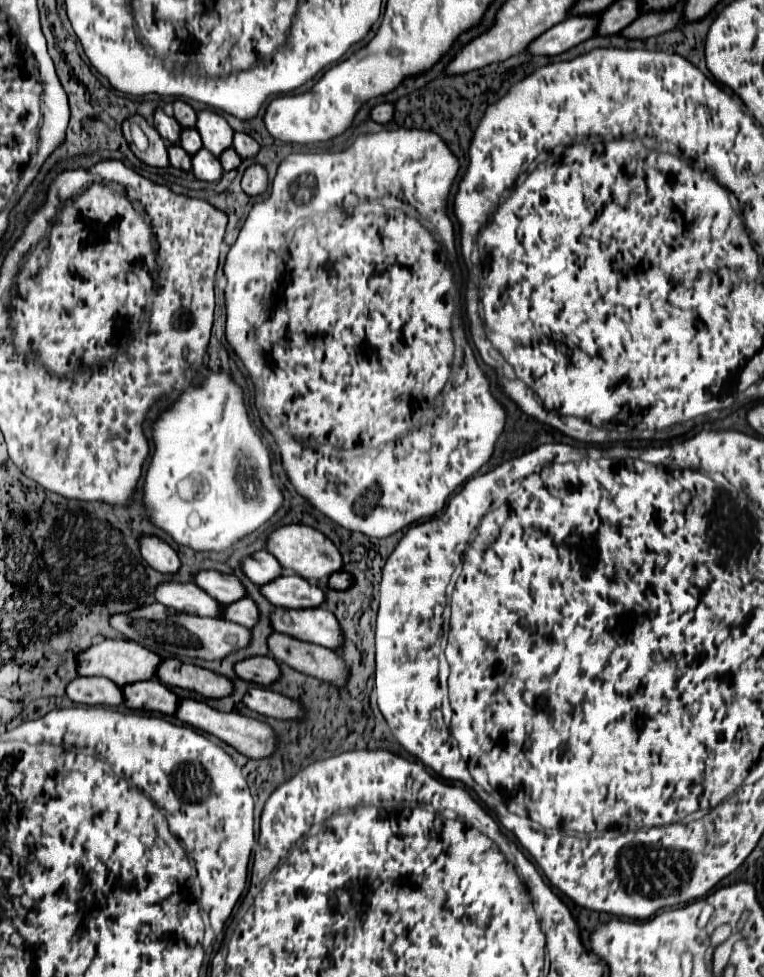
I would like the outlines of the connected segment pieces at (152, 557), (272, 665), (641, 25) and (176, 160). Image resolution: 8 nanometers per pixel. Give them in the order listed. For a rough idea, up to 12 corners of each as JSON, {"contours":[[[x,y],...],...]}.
{"contours":[[[142,534],[142,558],[154,570],[180,568],[176,550],[154,534]],[[252,656],[234,664],[238,678],[270,686],[280,676],[276,660]],[[680,8],[638,16],[620,36],[646,40],[676,28]],[[168,146],[170,164],[190,170],[190,154],[182,146]]]}

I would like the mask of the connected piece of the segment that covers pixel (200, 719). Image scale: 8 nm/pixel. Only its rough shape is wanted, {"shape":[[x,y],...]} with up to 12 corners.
{"shape":[[180,698],[176,718],[250,758],[276,750],[268,724]]}

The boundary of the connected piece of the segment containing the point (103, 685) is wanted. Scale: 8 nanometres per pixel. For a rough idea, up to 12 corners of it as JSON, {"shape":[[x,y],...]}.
{"shape":[[78,676],[66,686],[76,704],[118,706],[122,690],[108,678]]}

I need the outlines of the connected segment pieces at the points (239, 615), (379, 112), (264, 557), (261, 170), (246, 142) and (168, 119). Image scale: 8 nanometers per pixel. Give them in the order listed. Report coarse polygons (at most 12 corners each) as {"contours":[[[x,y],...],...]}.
{"contours":[[[250,598],[222,606],[222,618],[252,628],[258,608]],[[380,102],[370,110],[374,122],[386,124],[392,118],[394,106]],[[266,550],[242,558],[240,568],[256,586],[282,574]],[[252,164],[242,176],[242,190],[262,194],[268,174],[262,164]],[[244,132],[234,134],[232,146],[242,158],[254,158],[260,144]],[[162,108],[154,112],[154,126],[170,144],[178,142],[182,126]]]}

